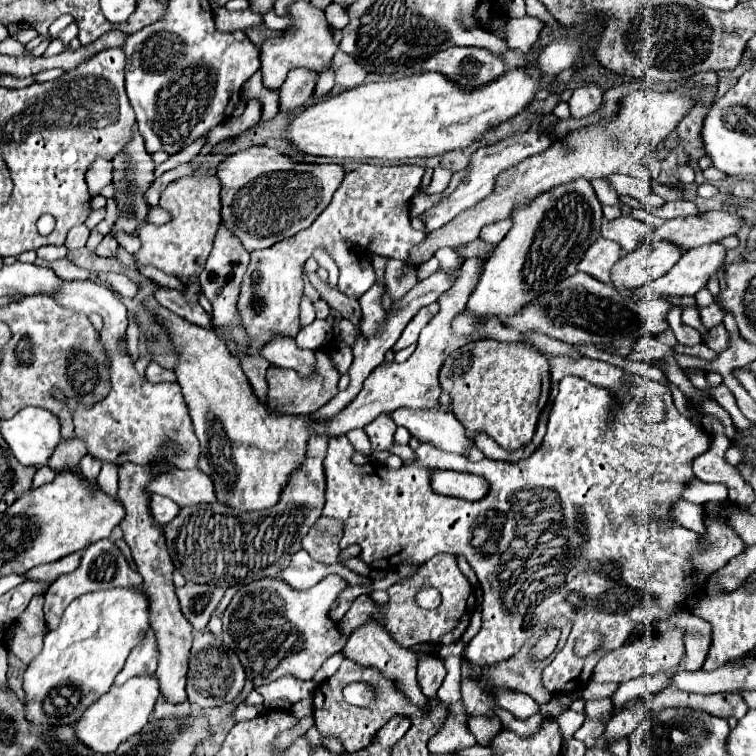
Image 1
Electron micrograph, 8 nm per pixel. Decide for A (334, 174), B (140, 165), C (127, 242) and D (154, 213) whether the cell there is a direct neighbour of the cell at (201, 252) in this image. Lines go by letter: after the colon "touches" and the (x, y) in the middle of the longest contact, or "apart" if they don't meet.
A: touches (220, 196)
B: touches (137, 225)
C: touches (140, 247)
D: touches (162, 223)

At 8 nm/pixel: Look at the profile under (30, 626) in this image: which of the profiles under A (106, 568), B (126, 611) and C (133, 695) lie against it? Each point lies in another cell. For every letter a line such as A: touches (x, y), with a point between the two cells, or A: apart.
A: touches (44, 613)
B: touches (41, 648)
C: apart

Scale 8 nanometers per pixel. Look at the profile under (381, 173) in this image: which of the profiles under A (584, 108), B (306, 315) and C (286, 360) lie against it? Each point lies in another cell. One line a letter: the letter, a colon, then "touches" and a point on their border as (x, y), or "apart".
A: apart
B: touches (298, 311)
C: touches (276, 334)

